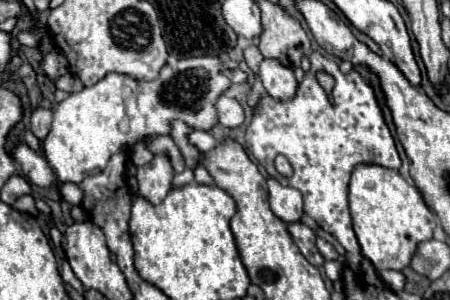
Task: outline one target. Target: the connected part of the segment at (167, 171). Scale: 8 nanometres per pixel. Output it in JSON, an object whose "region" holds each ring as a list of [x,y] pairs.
{"region":[[[154,156],[154,160],[146,166],[140,166],[138,168],[138,174],[136,174],[136,180],[138,180],[138,192],[136,196],[142,196],[144,200],[152,202],[154,206],[160,204],[168,190],[172,188],[172,176],[174,176],[174,170],[168,162],[166,156]]]}

